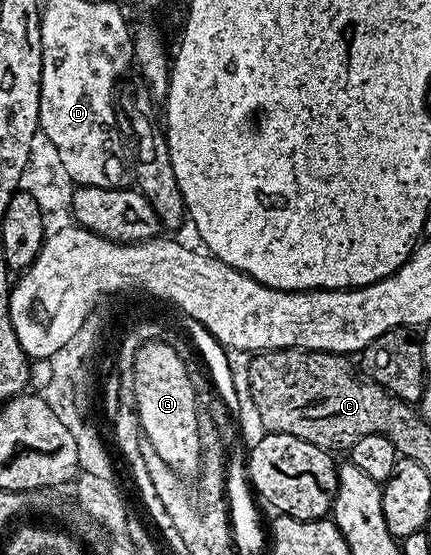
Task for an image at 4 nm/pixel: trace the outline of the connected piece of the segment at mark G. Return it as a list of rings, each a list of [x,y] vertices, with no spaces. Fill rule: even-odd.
[[[152,340],[139,348],[135,359],[135,407],[141,425],[141,436],[156,449],[157,455],[183,479],[197,474],[202,467],[203,449],[197,427],[197,395],[189,378],[188,365],[165,340]]]

